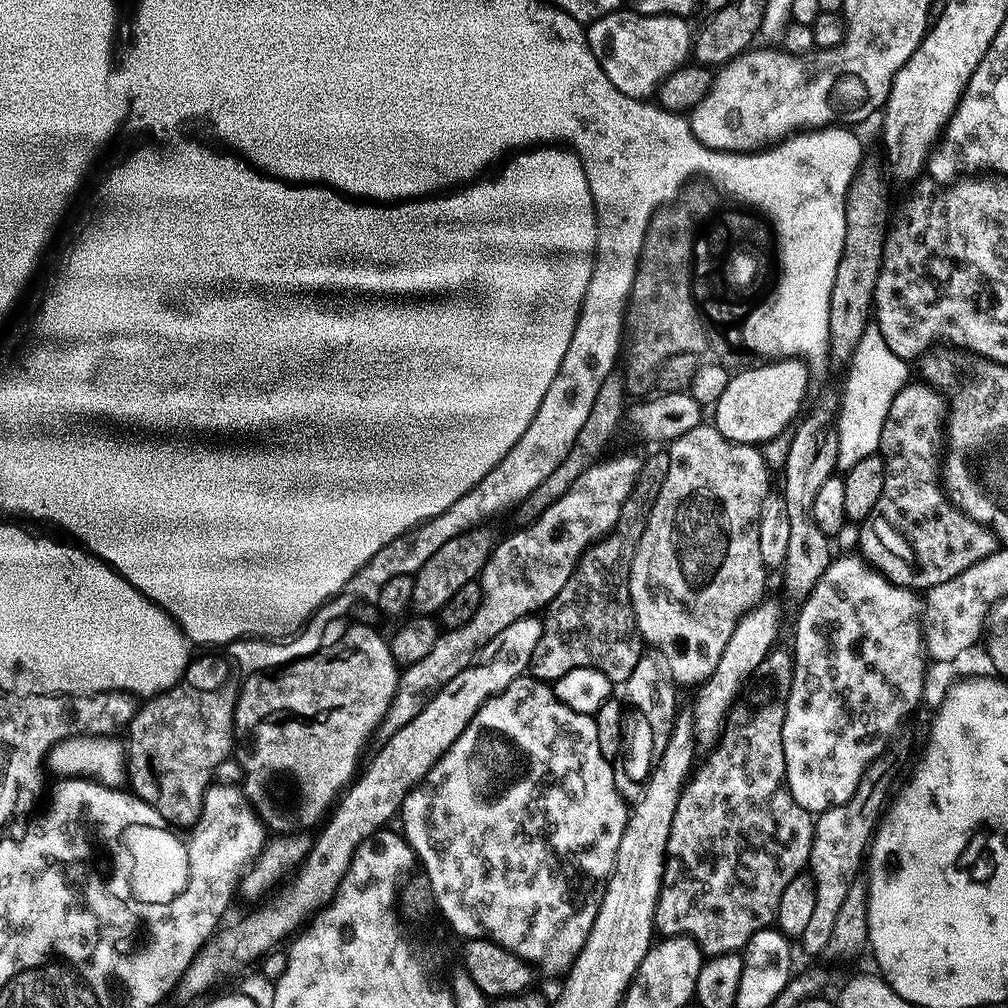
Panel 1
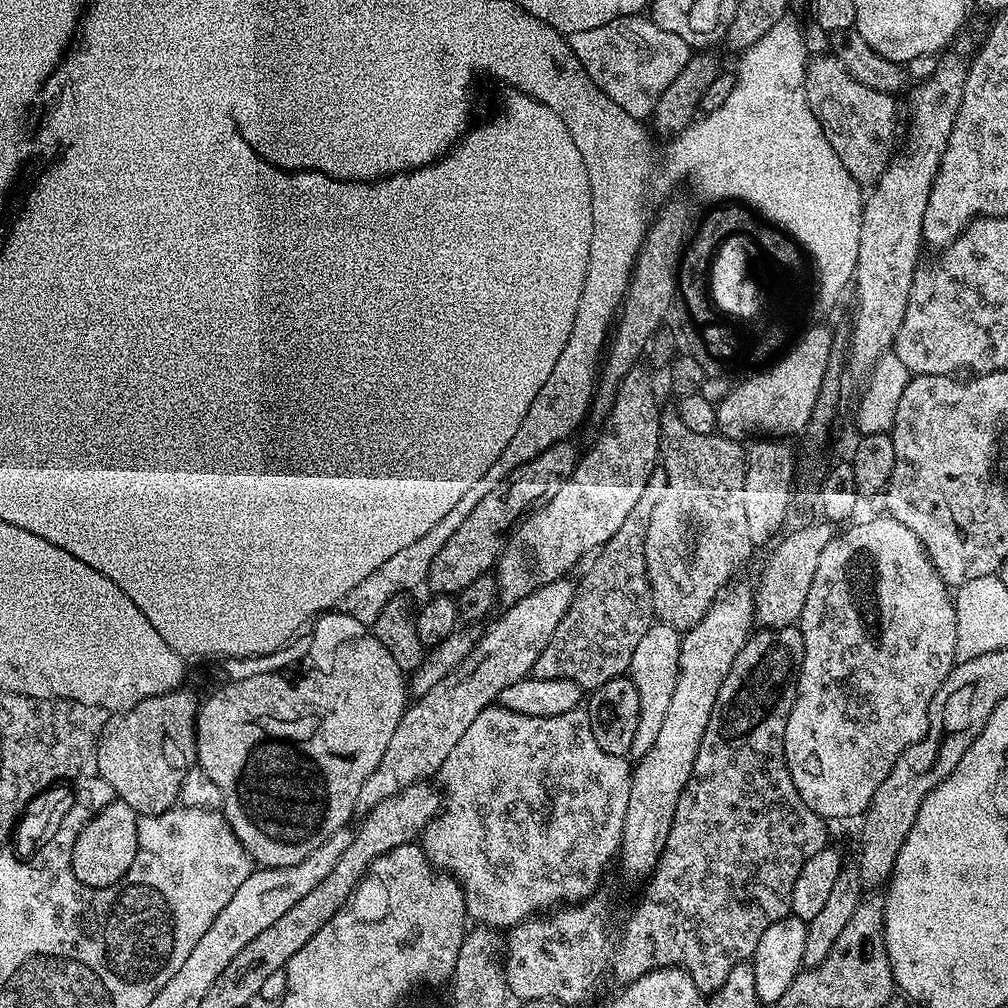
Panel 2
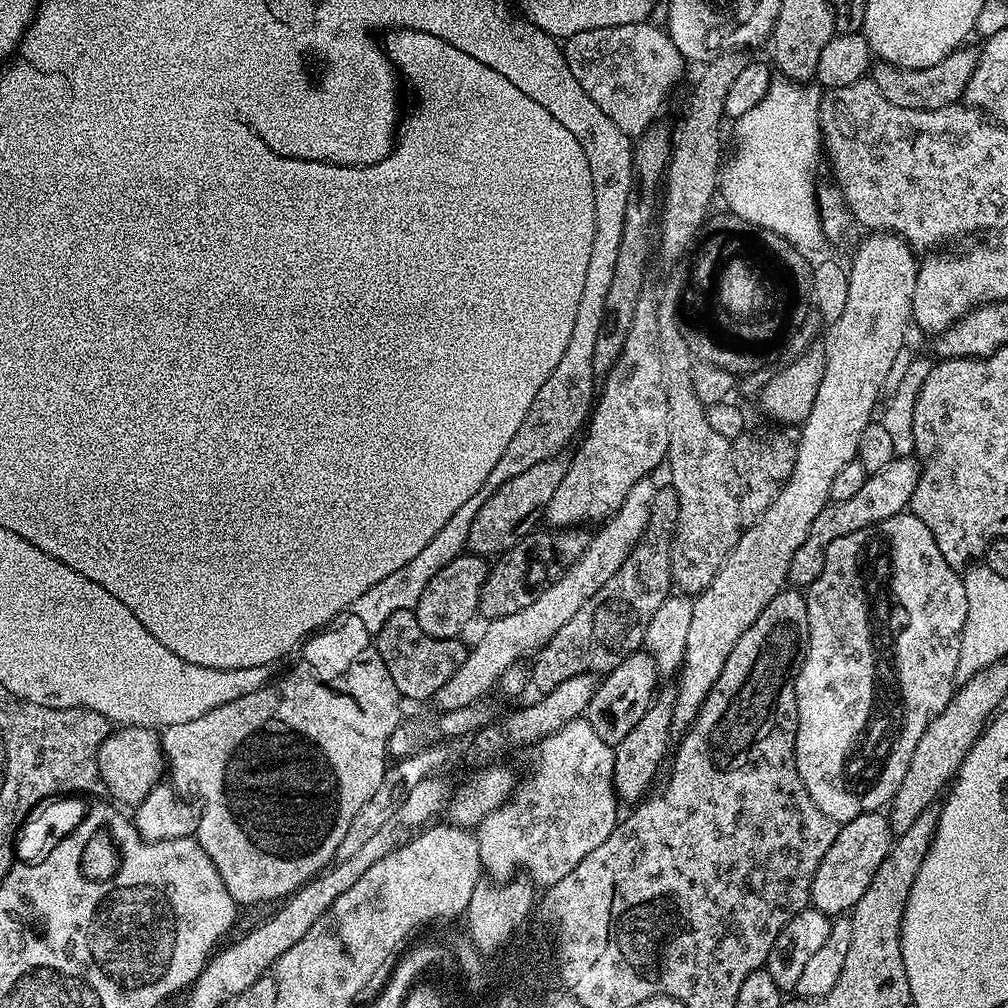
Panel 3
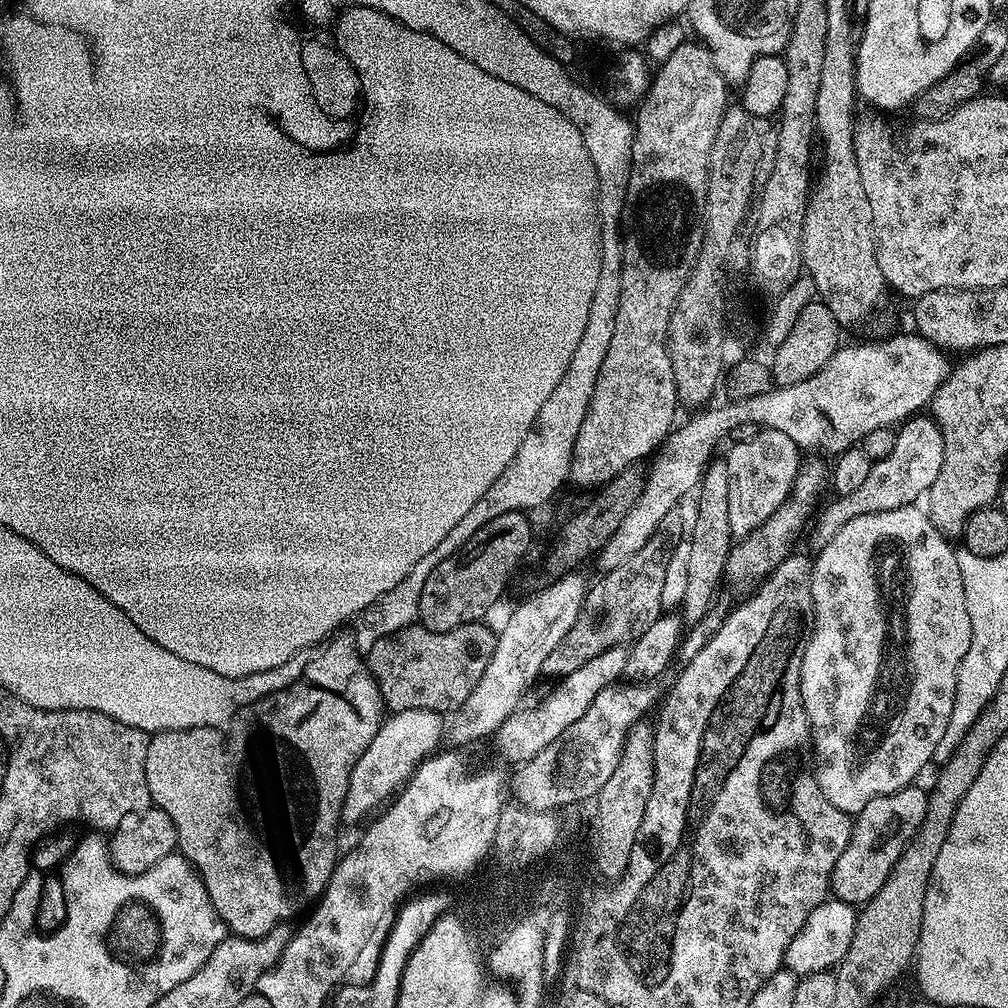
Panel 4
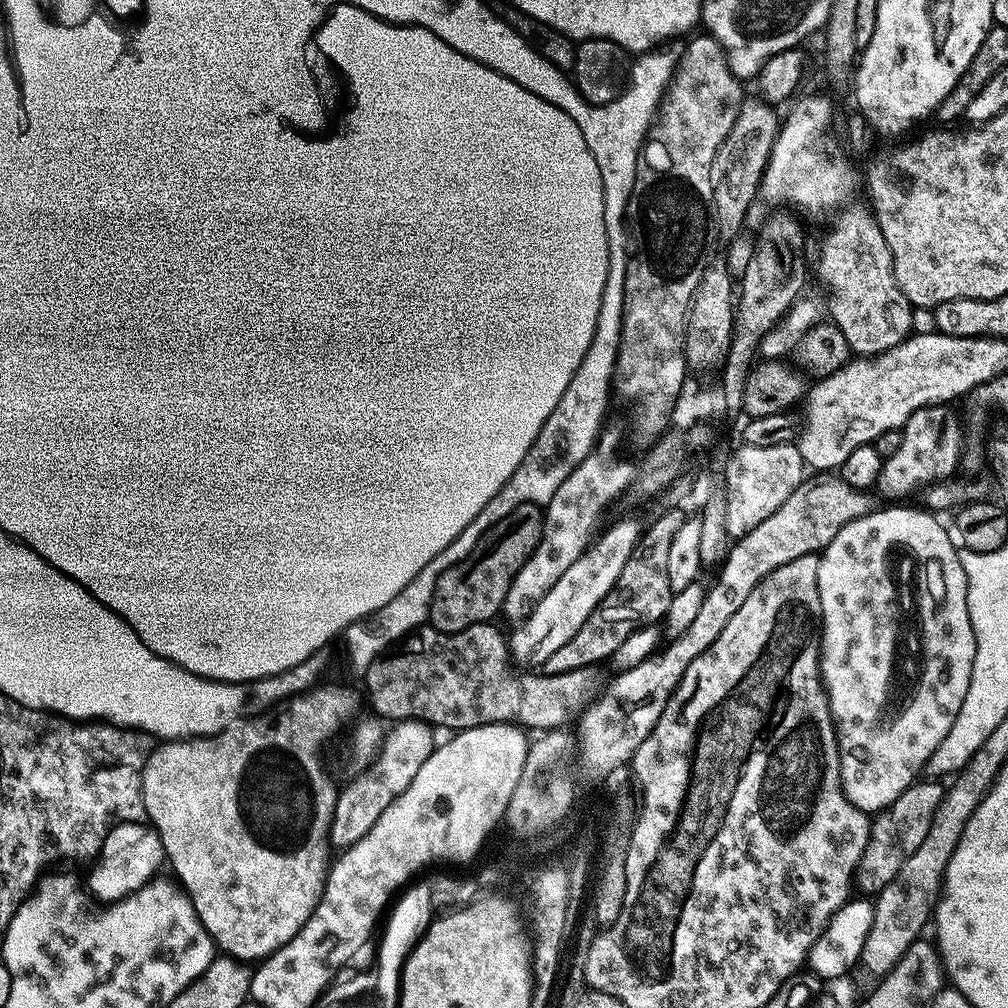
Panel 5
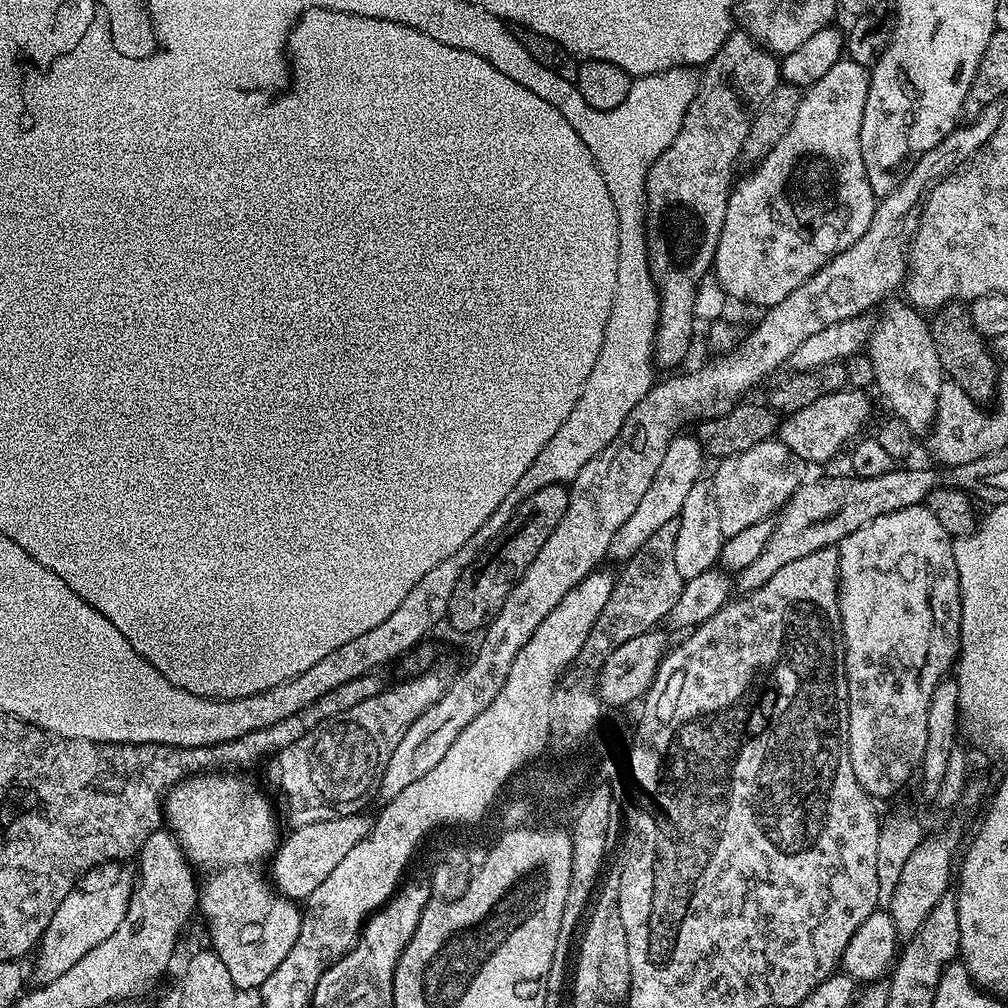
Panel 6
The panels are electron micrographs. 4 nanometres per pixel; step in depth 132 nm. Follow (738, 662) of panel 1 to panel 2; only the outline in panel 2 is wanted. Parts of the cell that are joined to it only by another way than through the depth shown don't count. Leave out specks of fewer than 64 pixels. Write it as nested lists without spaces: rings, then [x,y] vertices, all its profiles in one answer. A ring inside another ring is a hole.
[[[815,523],[796,528],[789,536],[781,535],[775,541],[776,549],[769,554],[760,572],[760,581],[754,584],[754,620],[757,625],[765,629],[784,628],[799,621],[802,606],[806,606],[806,594],[810,594],[814,570],[818,570],[818,558],[834,535],[833,525]]]

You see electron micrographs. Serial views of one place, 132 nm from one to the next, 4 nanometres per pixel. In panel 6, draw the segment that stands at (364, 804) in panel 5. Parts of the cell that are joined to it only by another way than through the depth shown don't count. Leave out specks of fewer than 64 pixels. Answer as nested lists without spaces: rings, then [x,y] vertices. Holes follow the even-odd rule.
[[[364,814],[348,817],[331,818],[330,821],[314,822],[313,825],[302,825],[292,830],[288,837],[279,841],[278,847],[270,857],[270,880],[281,896],[293,901],[304,902],[326,878],[330,878],[330,870],[358,846],[368,836],[373,821],[367,820]]]

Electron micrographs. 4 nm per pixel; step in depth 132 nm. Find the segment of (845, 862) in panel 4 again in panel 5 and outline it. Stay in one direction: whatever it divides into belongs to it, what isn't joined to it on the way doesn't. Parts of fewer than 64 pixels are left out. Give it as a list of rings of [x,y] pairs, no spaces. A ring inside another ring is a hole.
[[[911,784],[890,807],[885,808],[872,820],[872,830],[866,850],[860,859],[858,869],[858,888],[864,894],[878,894],[888,884],[895,881],[897,874],[902,870],[908,856],[922,846],[926,833],[930,831],[930,822],[934,822],[934,810],[938,810],[938,802],[942,802],[945,785]]]

